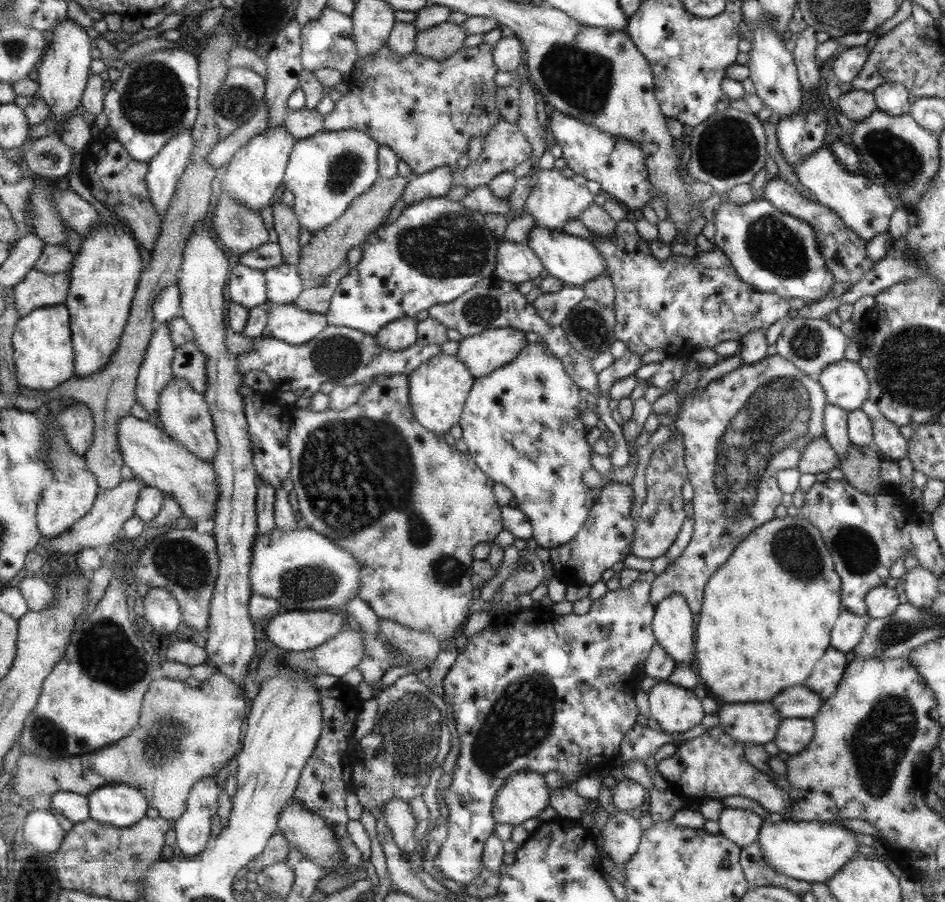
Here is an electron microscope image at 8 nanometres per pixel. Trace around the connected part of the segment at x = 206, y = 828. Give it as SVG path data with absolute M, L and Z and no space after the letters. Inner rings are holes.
M204 778L197 782L188 800L188 809L174 824L178 847L187 856L201 854L212 839L213 816L218 815L219 800L224 790Z

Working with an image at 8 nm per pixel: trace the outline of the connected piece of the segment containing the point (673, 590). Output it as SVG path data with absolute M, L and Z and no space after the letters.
M766 355L759 362L741 364L711 380L704 388L693 389L681 398L672 428L681 435L685 447L685 466L688 467L689 484L693 490L693 532L684 552L654 578L651 588L653 604L672 594L681 594L692 613L698 614L708 578L728 560L737 544L753 529L777 518L777 506L781 506L783 500L783 492L775 478L777 472L796 468L808 442L824 434L827 395L817 377L816 374L806 375L780 355Z

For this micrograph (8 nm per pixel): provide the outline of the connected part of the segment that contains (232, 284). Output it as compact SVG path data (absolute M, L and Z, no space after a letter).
M239 262L228 280L228 296L232 303L249 310L267 304L268 280L265 271Z

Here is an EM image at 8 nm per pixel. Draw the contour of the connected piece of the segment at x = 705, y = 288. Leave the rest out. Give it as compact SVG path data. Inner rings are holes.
M626 219L615 223L611 240L595 238L576 220L567 222L564 227L564 234L596 244L597 251L604 257L614 290L614 337L639 357L649 350L663 350L673 355L695 348L712 349L725 340L739 343L752 330L766 331L790 310L788 299L755 290L743 282L729 259L716 247L691 258L673 254L657 260L651 255L648 242L636 234L633 223Z

